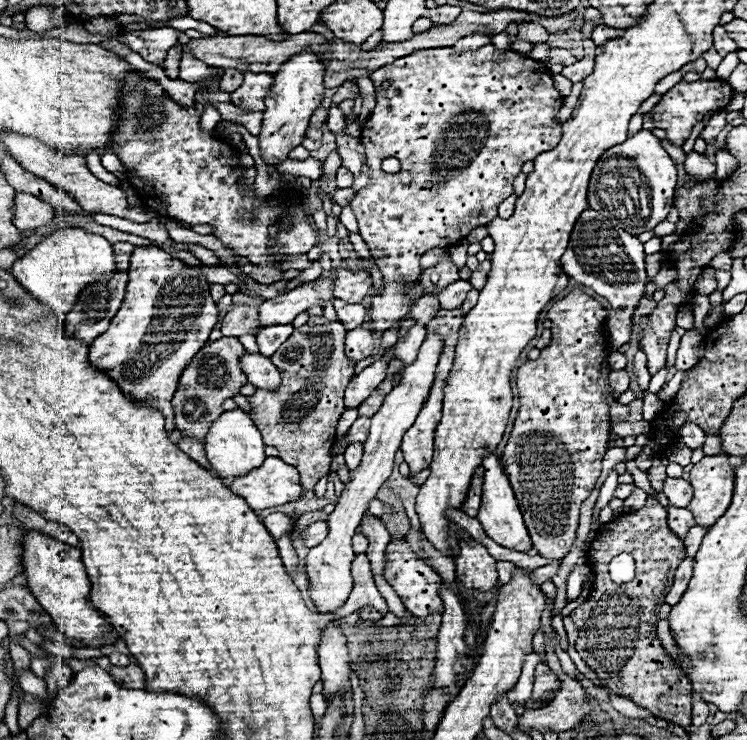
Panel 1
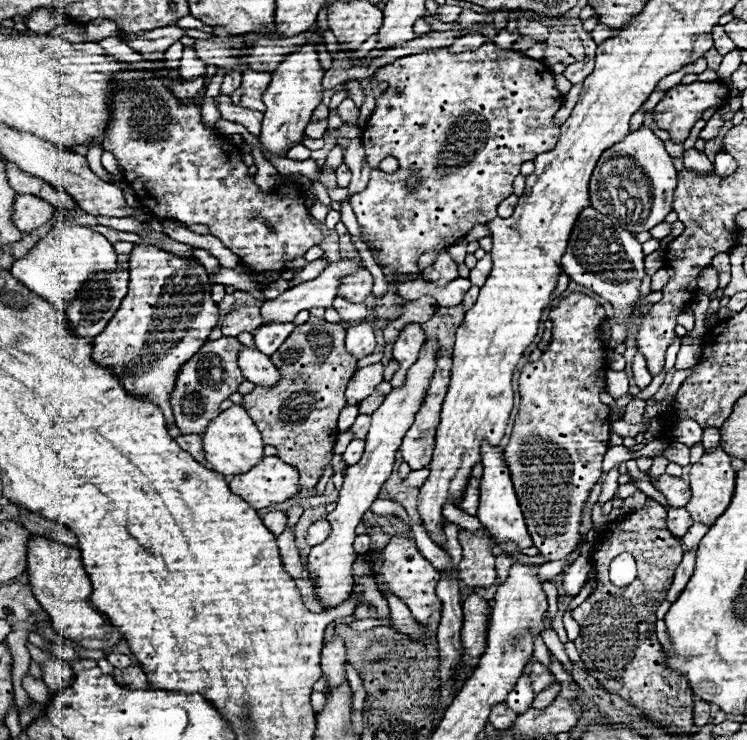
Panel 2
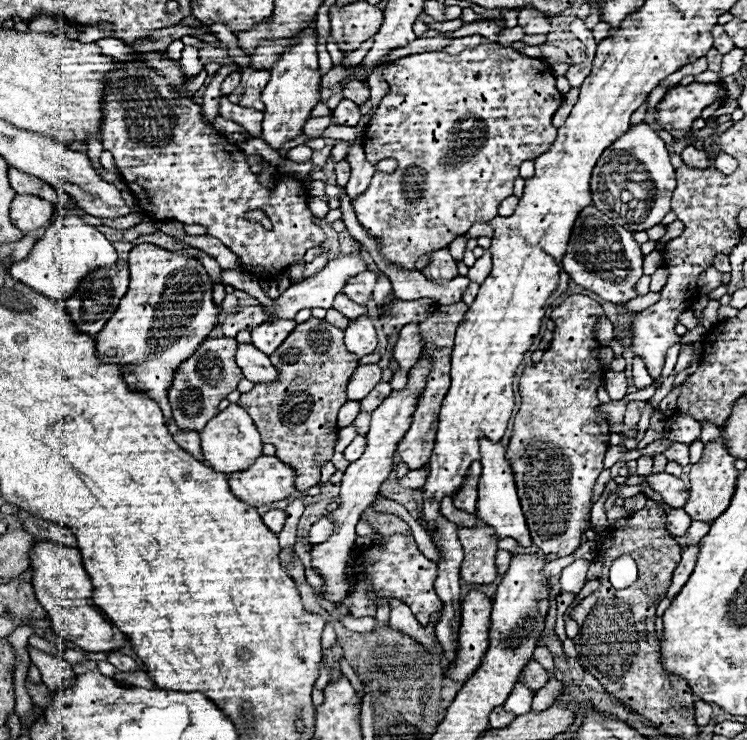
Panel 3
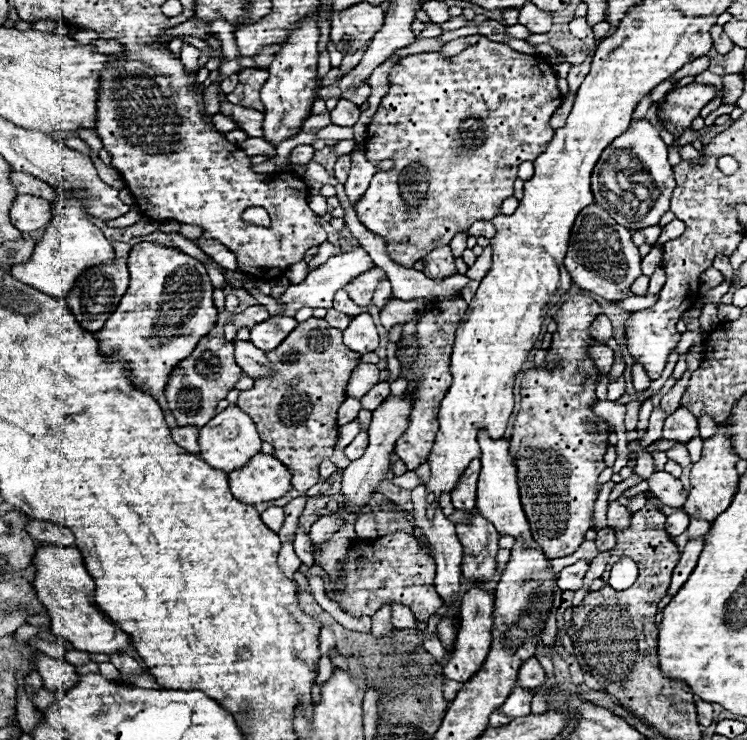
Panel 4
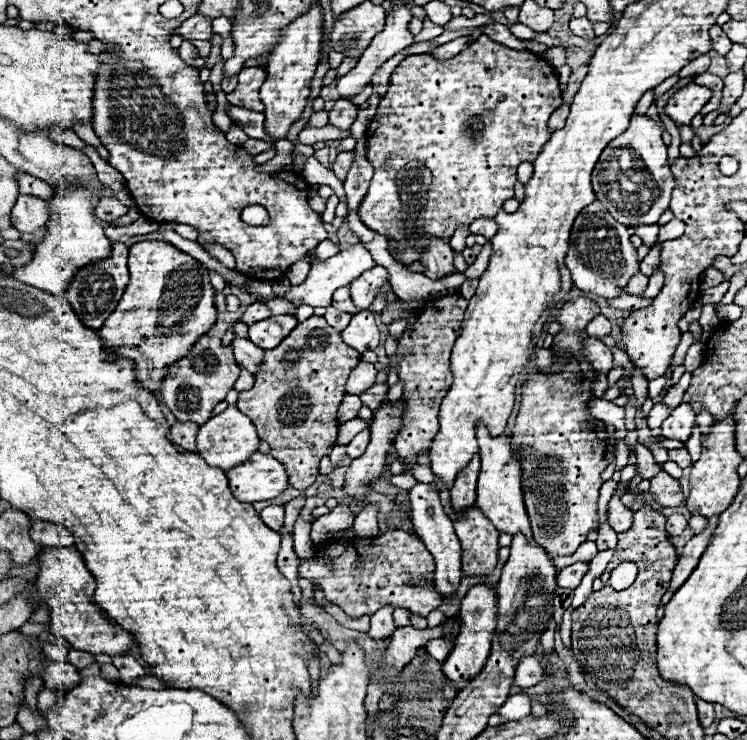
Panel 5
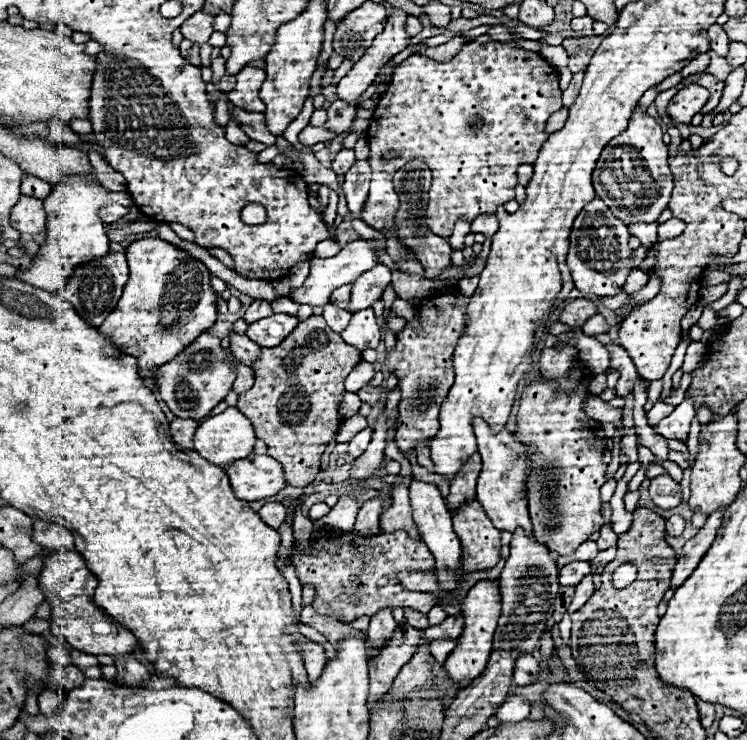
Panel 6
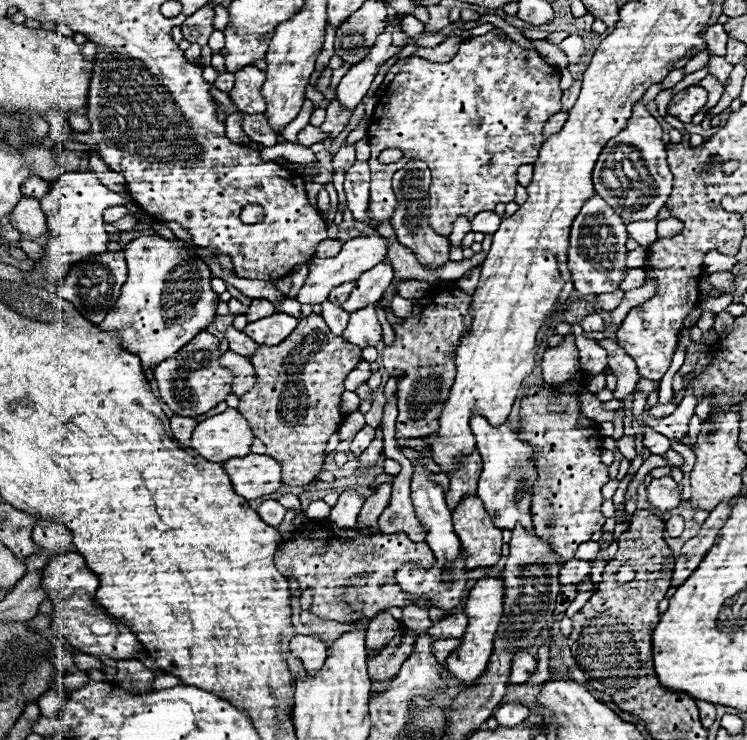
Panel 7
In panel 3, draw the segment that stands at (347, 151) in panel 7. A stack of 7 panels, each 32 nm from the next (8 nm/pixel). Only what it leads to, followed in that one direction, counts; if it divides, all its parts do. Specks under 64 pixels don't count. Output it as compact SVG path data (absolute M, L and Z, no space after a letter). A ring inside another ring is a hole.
M342 158L336 164L336 182L338 182L338 186L346 186L348 178L350 178L350 166L348 166L348 160Z

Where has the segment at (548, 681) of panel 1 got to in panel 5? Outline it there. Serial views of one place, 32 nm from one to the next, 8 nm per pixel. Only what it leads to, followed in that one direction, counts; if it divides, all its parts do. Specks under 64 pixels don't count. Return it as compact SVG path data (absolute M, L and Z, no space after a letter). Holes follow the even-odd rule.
M526 656L520 658L518 666L516 666L516 676L514 676L514 686L518 688L528 688L534 686L542 680L542 666L534 656Z

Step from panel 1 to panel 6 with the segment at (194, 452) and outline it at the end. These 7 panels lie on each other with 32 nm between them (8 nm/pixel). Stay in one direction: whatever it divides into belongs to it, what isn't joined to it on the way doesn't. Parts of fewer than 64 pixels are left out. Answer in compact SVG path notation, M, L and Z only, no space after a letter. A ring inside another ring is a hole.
M174 418L172 424L172 438L174 442L178 442L180 446L184 448L192 448L192 436L194 436L194 430L198 428L198 422L196 420L184 420L184 418Z

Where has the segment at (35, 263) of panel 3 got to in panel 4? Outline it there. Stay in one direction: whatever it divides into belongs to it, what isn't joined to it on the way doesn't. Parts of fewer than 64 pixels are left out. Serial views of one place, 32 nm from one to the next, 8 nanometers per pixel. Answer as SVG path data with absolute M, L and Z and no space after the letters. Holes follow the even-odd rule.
M60 190L60 198L52 202L52 220L46 234L36 244L32 258L24 264L12 266L10 274L20 282L38 288L40 292L50 294L52 298L64 298L70 292L70 286L74 286L74 278L78 278L86 266L110 262L110 258L114 258L112 242L96 224L90 222L90 214L82 198L70 190Z

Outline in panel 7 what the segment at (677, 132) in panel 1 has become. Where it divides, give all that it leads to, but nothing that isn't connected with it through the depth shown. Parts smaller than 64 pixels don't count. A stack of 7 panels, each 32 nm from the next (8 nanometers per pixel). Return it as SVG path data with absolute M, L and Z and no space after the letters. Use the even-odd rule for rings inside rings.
M688 86L686 90L678 92L670 100L668 110L680 122L688 124L688 122L692 122L692 116L698 114L706 106L706 98L708 98L708 92L702 86Z

